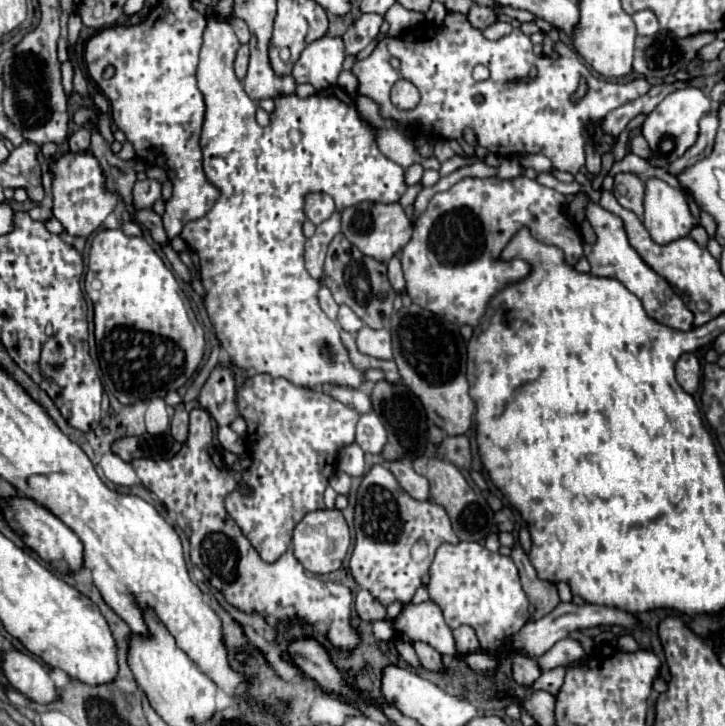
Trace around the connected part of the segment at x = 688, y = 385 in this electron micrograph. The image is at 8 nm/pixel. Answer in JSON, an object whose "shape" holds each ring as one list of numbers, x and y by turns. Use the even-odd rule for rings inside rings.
{"shape":[[682,354,676,362,676,380,688,392,694,394,700,384,700,364,694,354]]}

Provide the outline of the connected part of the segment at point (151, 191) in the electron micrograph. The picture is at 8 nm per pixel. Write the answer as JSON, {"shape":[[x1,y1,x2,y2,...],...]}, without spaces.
{"shape":[[138,180,132,188,132,206,136,210,144,210,144,208,152,208,152,204,160,198,160,190,162,186,156,180]]}

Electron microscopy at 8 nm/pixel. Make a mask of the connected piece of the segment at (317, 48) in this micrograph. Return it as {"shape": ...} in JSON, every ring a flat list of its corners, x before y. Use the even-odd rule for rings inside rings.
{"shape":[[324,36,306,46,292,70,296,84,312,84,316,90,324,90,336,84,344,62,342,38]]}

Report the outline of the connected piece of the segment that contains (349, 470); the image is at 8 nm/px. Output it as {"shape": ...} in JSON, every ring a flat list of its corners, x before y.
{"shape":[[356,442,346,446,346,454,338,454,338,470,346,472,348,476,364,474,364,452]]}

